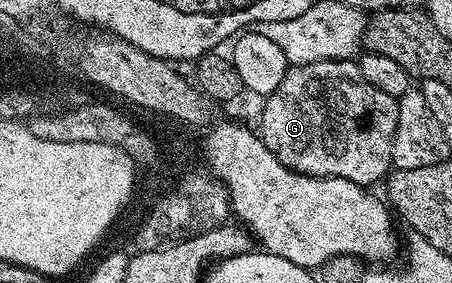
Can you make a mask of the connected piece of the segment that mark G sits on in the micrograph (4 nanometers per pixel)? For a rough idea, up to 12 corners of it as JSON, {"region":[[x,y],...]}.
{"region":[[357,61],[294,65],[259,136],[297,173],[373,187],[398,98]]}

